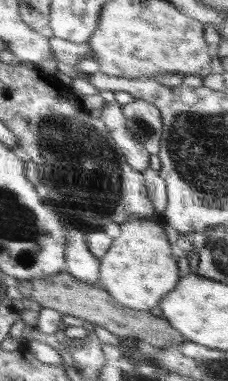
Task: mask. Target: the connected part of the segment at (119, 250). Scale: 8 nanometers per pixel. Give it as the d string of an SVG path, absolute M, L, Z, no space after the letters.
M135 219L124 223L122 232L112 248L100 259L99 286L114 300L136 310L149 311L158 306L162 297L170 292L183 273L172 256L165 230L149 219Z

